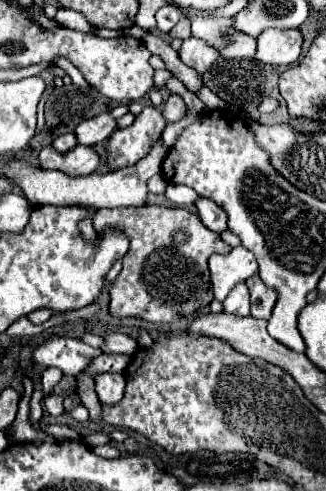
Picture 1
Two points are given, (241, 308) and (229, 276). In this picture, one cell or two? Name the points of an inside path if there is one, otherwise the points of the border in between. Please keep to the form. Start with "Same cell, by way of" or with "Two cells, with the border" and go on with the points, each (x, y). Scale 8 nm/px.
Two cells, with the border (222, 302), (224, 302), (224, 300), (228, 298), (228, 296), (231, 294), (231, 291), (234, 289), (234, 286), (237, 286), (240, 282), (246, 281)

